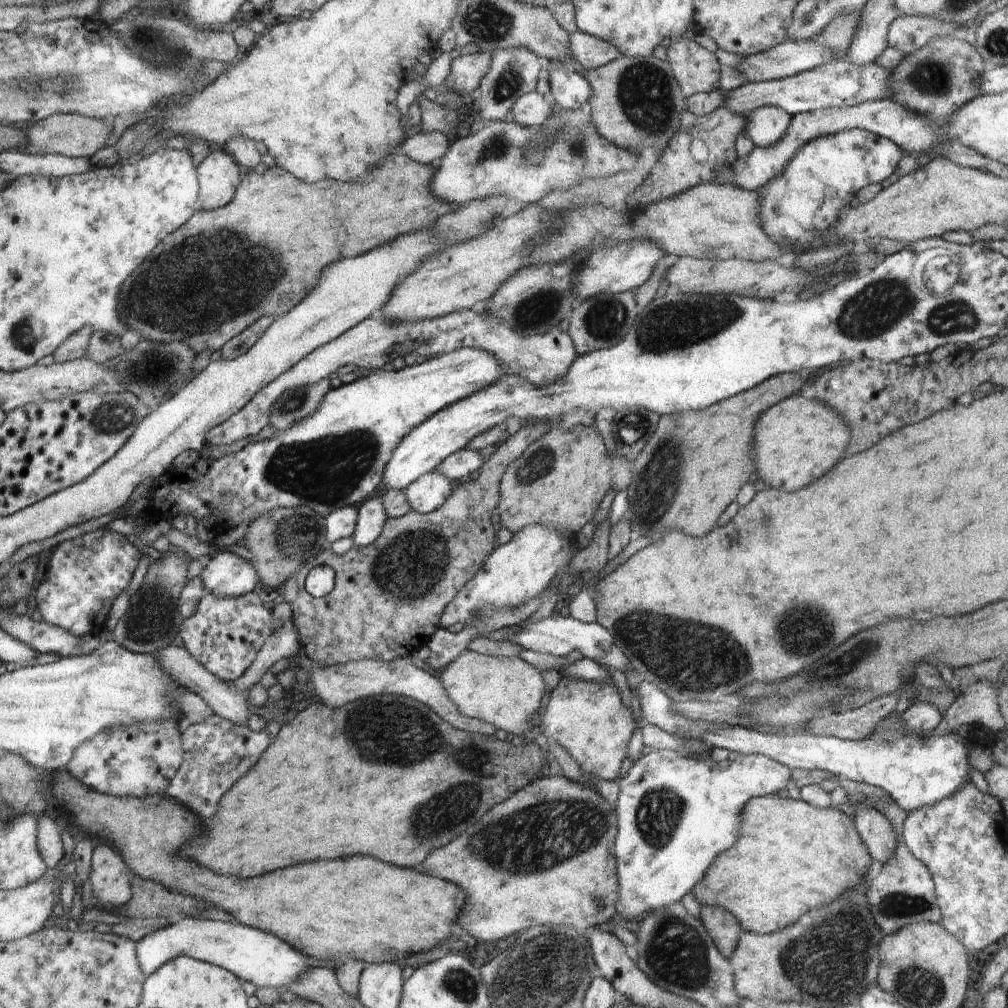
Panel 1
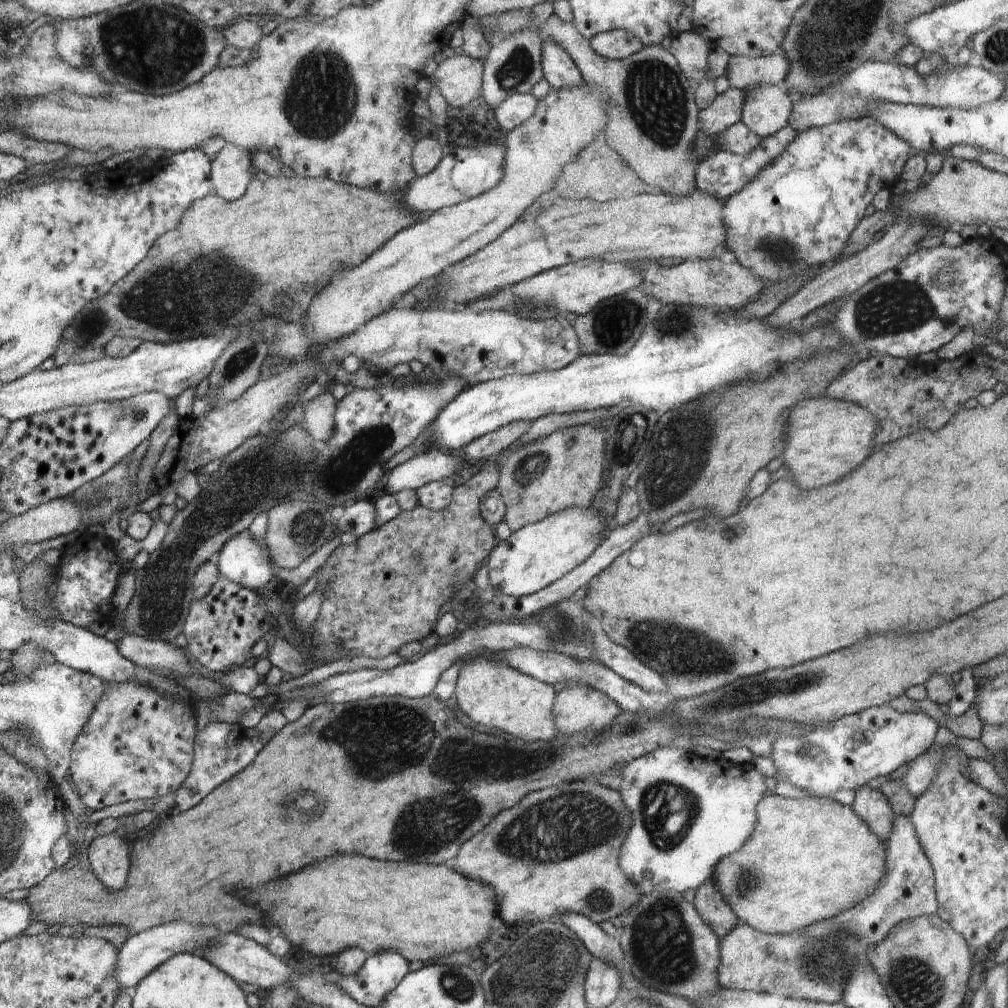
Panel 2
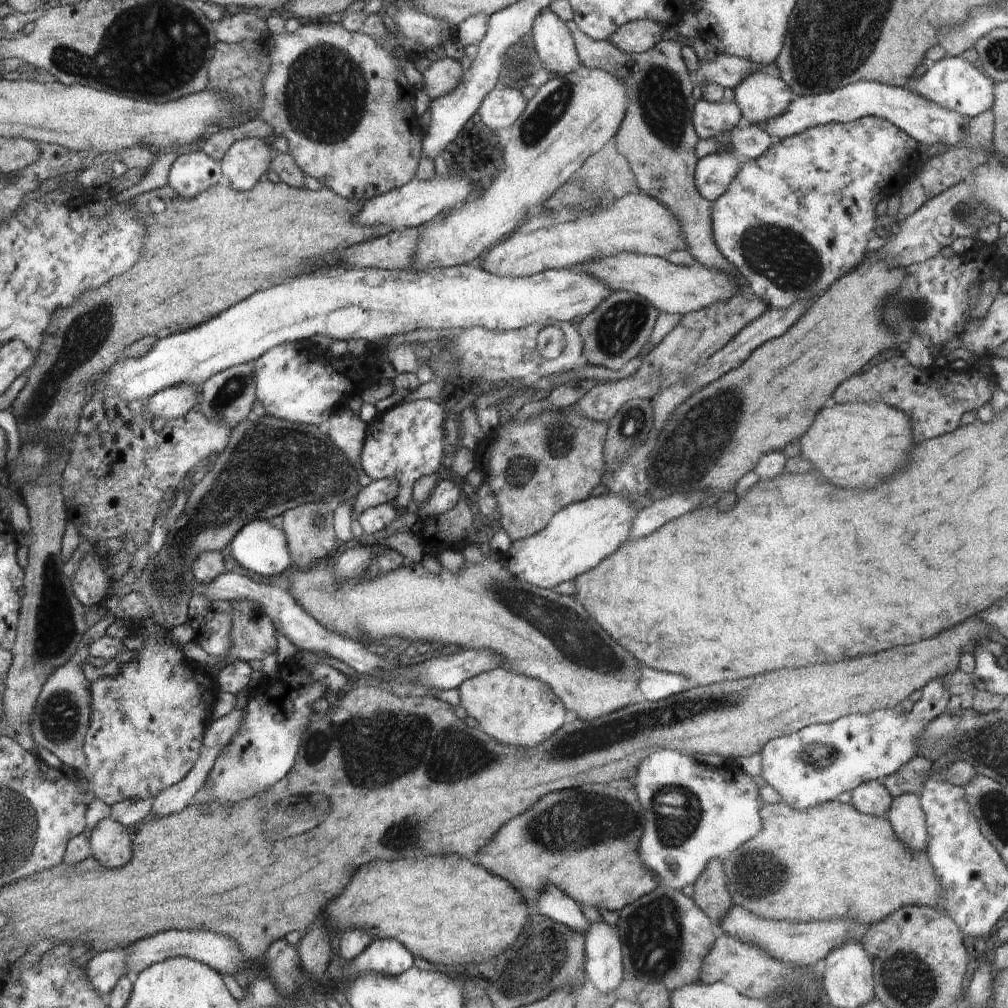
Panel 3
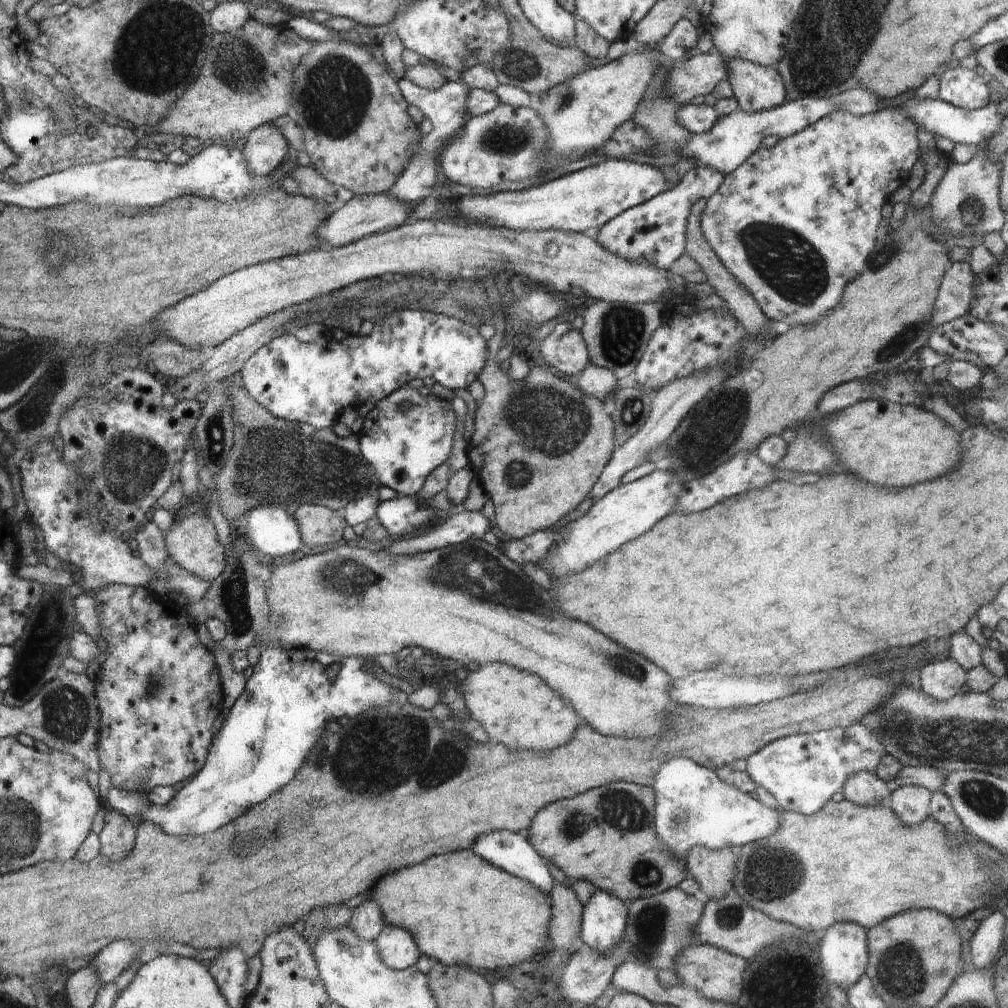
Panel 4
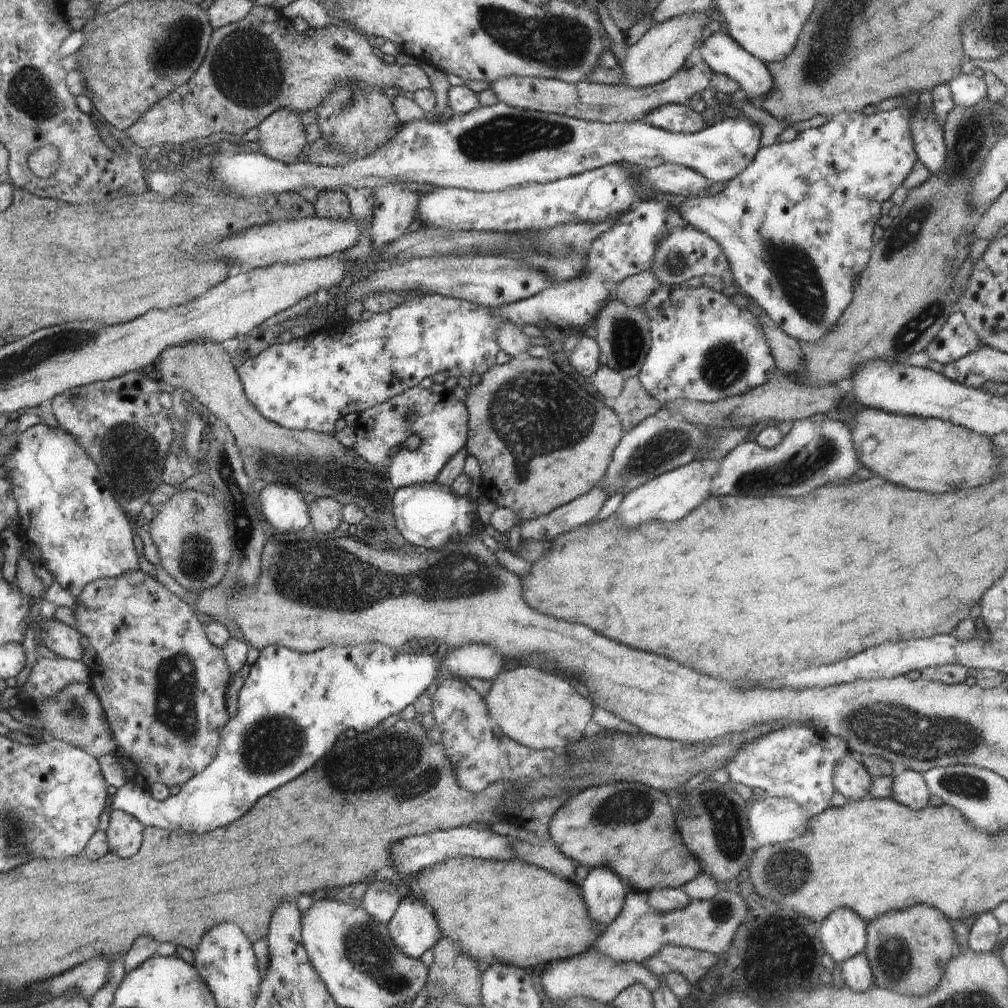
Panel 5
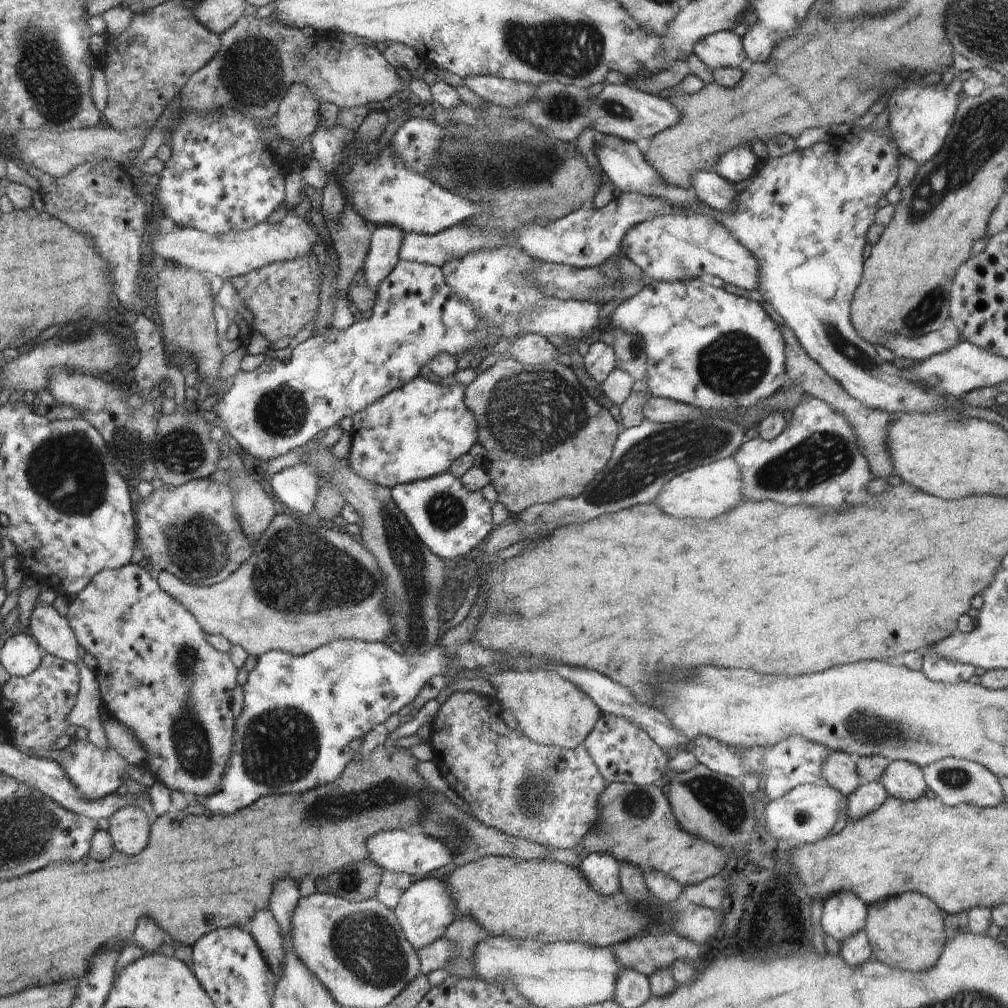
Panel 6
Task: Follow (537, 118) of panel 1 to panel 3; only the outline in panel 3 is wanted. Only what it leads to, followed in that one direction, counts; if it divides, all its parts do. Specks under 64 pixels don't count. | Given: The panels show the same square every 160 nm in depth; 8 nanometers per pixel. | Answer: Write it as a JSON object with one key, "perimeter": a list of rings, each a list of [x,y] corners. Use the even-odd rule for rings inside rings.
{"perimeter":[[[496,86],[486,95],[477,113],[490,129],[509,129],[526,105],[520,90]]]}

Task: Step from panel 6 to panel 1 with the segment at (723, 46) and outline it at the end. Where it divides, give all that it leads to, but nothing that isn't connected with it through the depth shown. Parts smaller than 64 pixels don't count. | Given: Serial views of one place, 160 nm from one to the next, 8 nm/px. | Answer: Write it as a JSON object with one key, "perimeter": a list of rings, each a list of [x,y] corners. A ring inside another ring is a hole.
{"perimeter":[[[761,106],[745,117],[744,133],[750,137],[756,147],[767,147],[780,140],[792,117],[783,108]]]}

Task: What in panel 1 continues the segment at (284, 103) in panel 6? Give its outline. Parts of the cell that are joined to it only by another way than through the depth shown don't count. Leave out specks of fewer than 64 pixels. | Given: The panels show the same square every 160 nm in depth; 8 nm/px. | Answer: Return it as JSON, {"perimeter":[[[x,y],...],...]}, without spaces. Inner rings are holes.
{"perimeter":[[[213,147],[211,153],[197,166],[200,177],[200,209],[214,210],[232,202],[240,186],[240,168],[224,148]]]}

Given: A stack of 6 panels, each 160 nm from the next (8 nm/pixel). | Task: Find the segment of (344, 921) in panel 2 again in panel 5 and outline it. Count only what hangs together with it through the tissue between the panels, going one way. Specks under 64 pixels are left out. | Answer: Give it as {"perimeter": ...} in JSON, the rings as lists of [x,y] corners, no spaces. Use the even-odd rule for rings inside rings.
{"perimeter":[[[458,857],[417,873],[406,888],[407,896],[422,901],[433,910],[441,938],[458,941],[467,955],[486,966],[502,963],[528,971],[538,964],[546,966],[569,959],[594,948],[596,939],[604,930],[604,926],[594,922],[589,915],[581,886],[516,858]]]}

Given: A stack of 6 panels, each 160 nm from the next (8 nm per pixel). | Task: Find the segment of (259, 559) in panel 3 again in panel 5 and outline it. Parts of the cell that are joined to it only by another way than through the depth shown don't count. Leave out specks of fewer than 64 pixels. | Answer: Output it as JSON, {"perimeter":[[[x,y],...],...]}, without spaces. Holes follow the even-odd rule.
{"perimeter":[[[286,483],[264,488],[258,504],[264,518],[273,526],[270,532],[296,534],[312,523],[303,494]]]}

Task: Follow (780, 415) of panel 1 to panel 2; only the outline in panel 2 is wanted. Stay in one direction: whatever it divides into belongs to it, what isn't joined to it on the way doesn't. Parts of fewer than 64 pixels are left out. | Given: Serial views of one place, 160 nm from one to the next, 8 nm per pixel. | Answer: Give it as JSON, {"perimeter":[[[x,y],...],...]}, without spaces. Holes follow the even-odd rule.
{"perimeter":[[[821,395],[798,402],[798,404],[793,406],[791,413],[789,414],[789,427],[785,433],[787,445],[781,456],[784,459],[783,465],[788,469],[788,477],[791,478],[794,484],[798,485],[800,489],[806,490],[812,490],[812,488],[820,488],[820,486],[826,486],[826,484],[834,484],[834,482],[838,482],[842,476],[846,476],[846,474],[850,474],[854,468],[858,468],[858,466],[860,466],[860,464],[862,464],[862,462],[864,462],[872,452],[875,452],[876,448],[881,447],[880,444],[877,444],[876,440],[878,431],[879,420],[870,411],[867,411],[867,408],[859,407],[857,404],[850,401],[831,399],[830,397]]]}

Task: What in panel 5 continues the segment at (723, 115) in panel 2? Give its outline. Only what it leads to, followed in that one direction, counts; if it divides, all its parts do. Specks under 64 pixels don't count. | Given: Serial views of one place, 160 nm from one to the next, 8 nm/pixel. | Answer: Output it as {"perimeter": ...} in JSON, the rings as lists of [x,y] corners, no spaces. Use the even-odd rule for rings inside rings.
{"perimeter":[[[663,104],[642,118],[645,124],[674,133],[696,133],[708,127],[704,113],[694,112],[685,104]]]}

